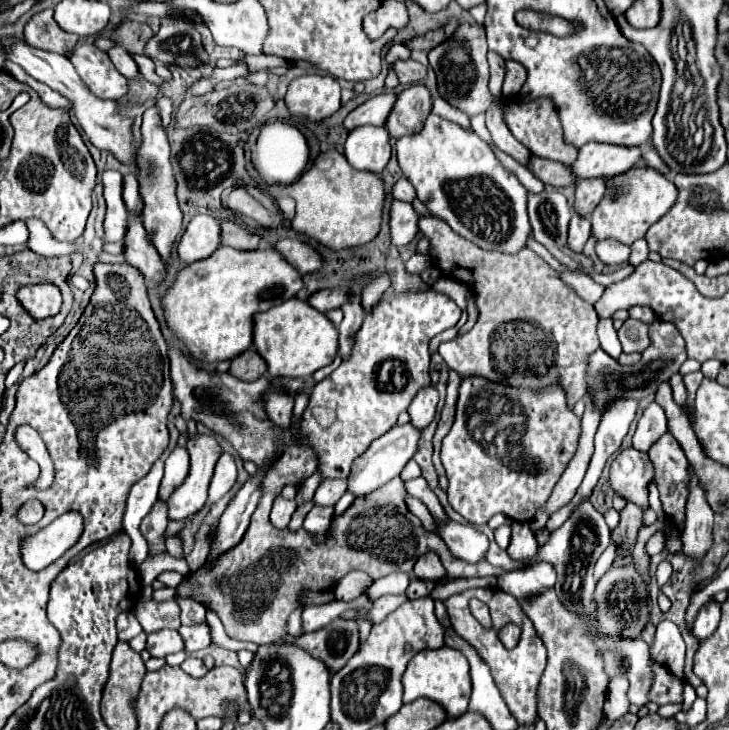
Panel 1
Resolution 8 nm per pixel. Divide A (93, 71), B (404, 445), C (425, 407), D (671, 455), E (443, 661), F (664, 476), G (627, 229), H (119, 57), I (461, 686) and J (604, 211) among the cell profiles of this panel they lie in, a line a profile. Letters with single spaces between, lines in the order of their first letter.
A
B
C
D F
E I
G J
H

